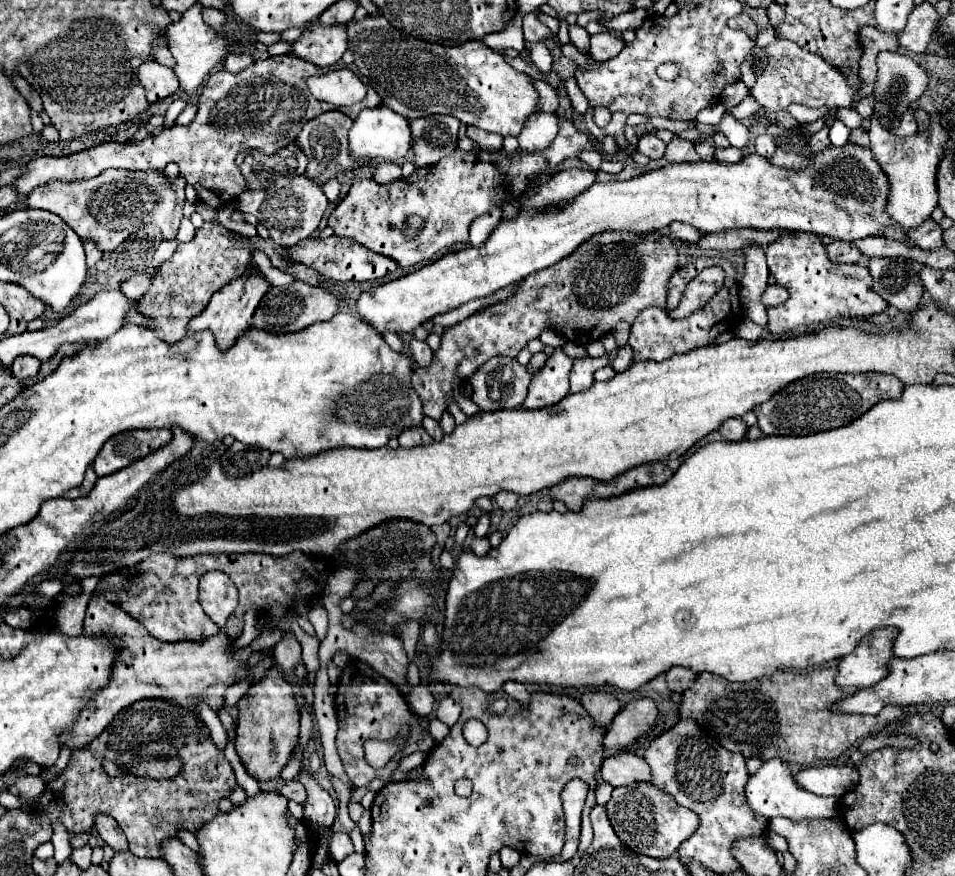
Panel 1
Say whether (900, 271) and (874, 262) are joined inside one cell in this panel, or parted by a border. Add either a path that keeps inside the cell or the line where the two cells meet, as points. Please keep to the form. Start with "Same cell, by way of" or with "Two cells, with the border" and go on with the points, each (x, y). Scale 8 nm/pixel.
Same cell, by way of (887, 266)

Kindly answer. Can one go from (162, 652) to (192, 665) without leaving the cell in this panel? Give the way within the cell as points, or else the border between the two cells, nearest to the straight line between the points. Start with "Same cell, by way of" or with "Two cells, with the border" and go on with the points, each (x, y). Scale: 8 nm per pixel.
Same cell, by way of (176, 659)

